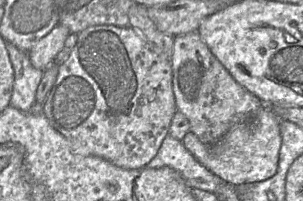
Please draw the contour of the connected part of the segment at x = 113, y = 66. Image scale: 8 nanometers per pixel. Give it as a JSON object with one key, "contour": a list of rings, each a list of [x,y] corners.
{"contour":[[[96,25],[86,28],[78,33],[76,45],[72,49],[68,59],[59,65],[59,71],[54,86],[48,93],[43,104],[43,114],[52,127],[63,135],[71,144],[72,148],[84,155],[102,158],[115,166],[124,169],[141,169],[151,162],[158,153],[164,139],[169,134],[170,125],[177,112],[176,101],[173,91],[172,63],[158,55],[145,38],[143,38],[131,26],[117,27],[113,25]]]}

